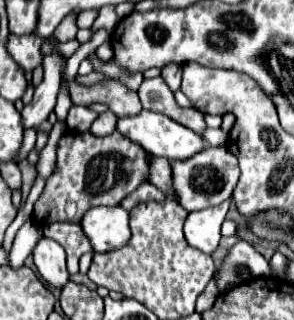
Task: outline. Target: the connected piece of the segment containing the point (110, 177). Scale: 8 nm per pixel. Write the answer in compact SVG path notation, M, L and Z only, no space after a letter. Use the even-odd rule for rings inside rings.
M66 131L56 147L58 171L50 175L40 199L34 205L34 221L38 225L50 225L54 221L80 223L82 215L94 205L118 205L140 183L148 179L148 153L142 147L130 143L118 131L106 137L94 137L92 133Z

